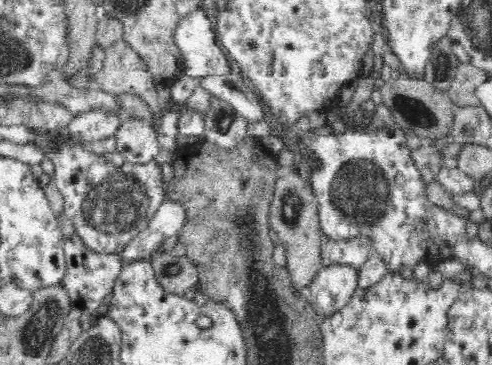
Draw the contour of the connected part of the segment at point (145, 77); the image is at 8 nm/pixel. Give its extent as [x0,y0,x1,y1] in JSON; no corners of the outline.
[93,40,163,124]

